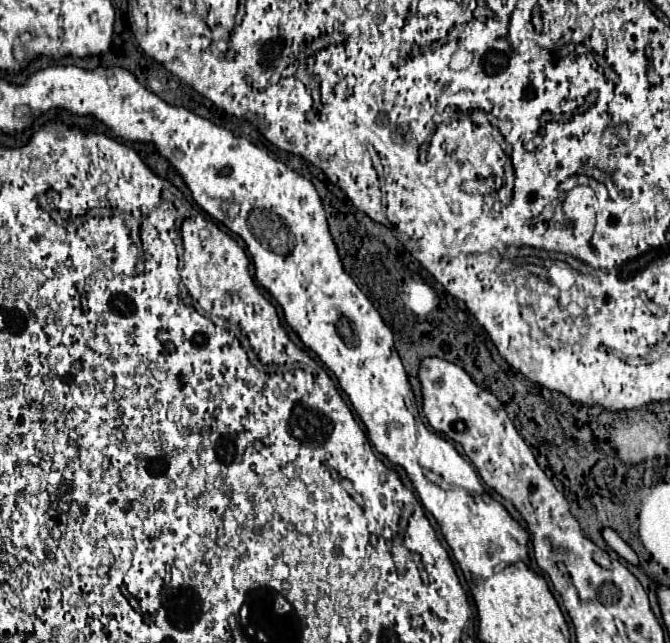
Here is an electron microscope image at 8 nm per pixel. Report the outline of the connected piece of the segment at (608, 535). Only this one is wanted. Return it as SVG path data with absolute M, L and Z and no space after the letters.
M603 529L603 539L607 541L607 545L609 545L613 551L617 551L617 555L621 555L621 557L627 559L629 563L637 565L637 555L635 555L635 551L633 551L613 529Z

